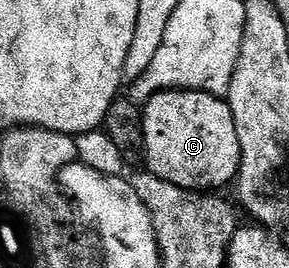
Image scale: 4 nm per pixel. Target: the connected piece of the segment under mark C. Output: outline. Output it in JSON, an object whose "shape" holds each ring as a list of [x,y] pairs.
{"shape":[[[169,90],[166,92],[155,92],[147,100],[142,108],[144,114],[144,154],[143,159],[148,160],[146,164],[147,171],[152,172],[158,178],[165,179],[166,182],[173,183],[174,186],[185,188],[192,192],[207,193],[209,190],[222,190],[233,183],[236,179],[236,171],[240,169],[240,147],[238,146],[238,134],[234,130],[234,118],[228,105],[227,99],[213,96],[210,92],[190,92],[187,90]]]}

